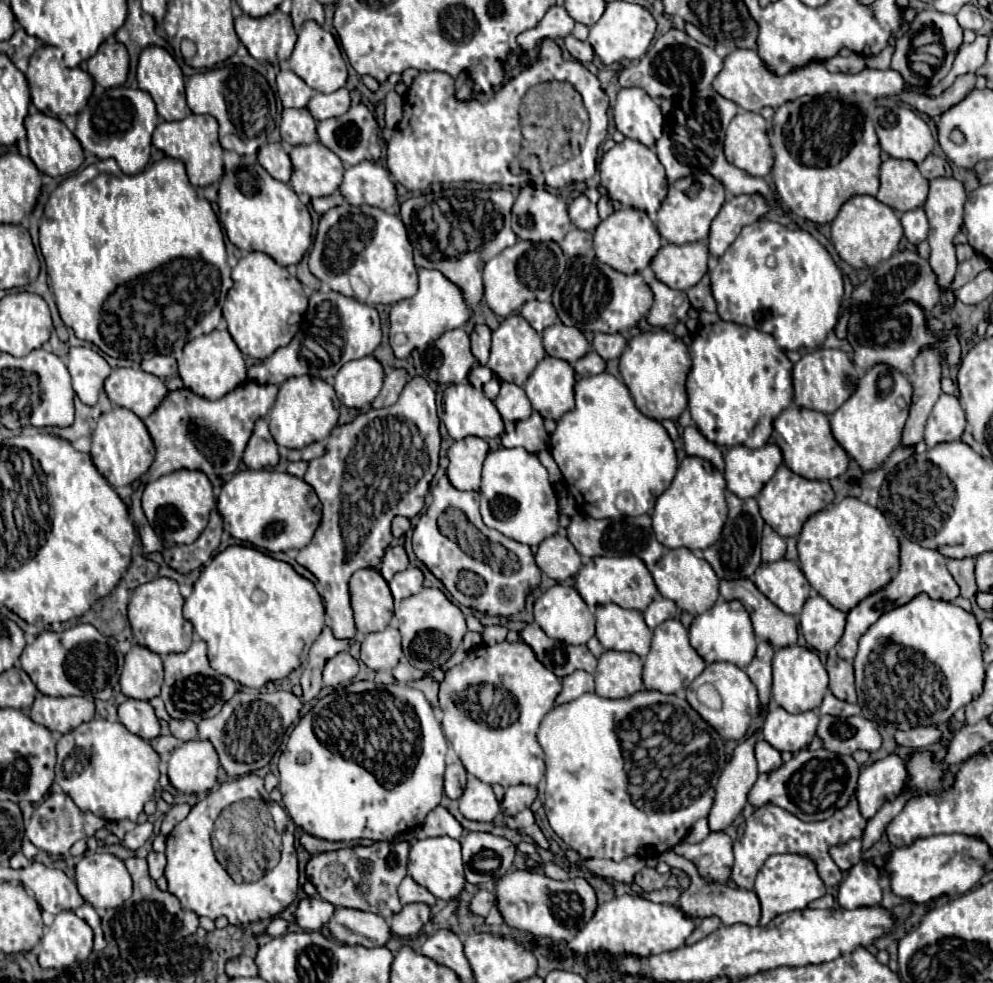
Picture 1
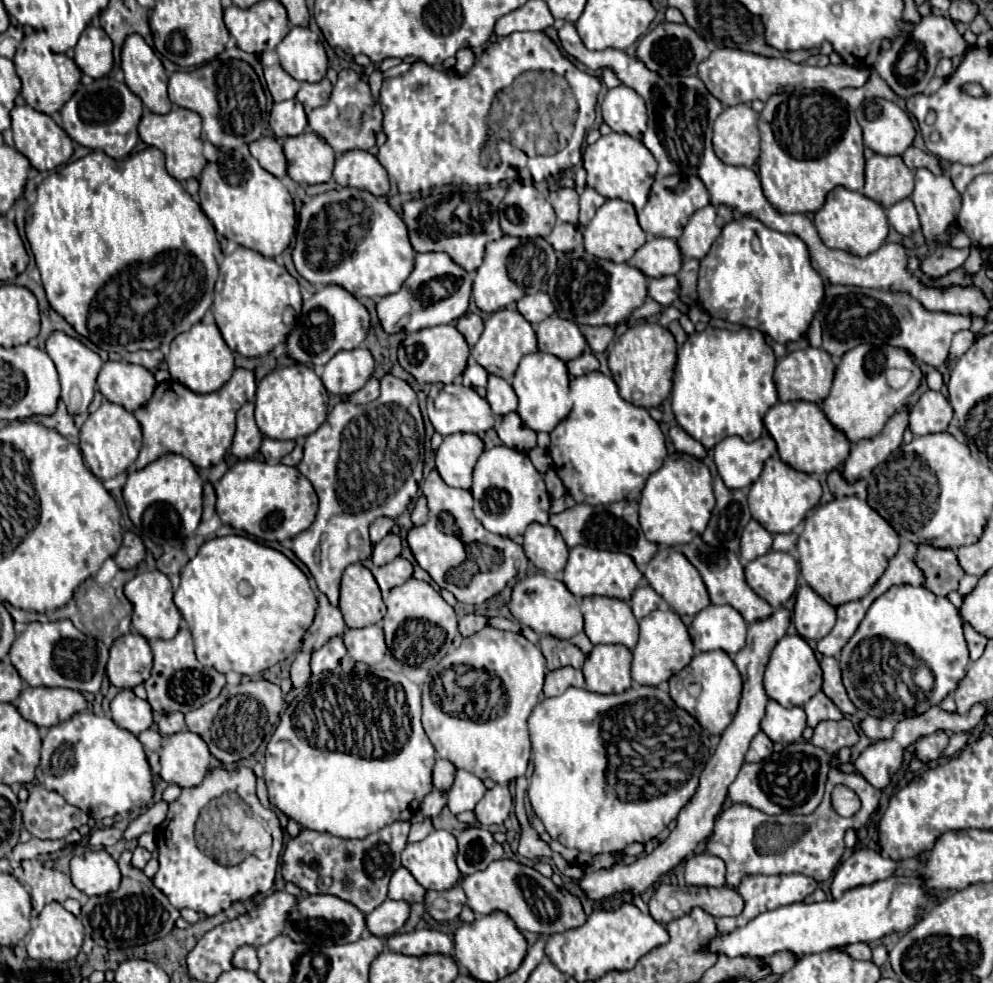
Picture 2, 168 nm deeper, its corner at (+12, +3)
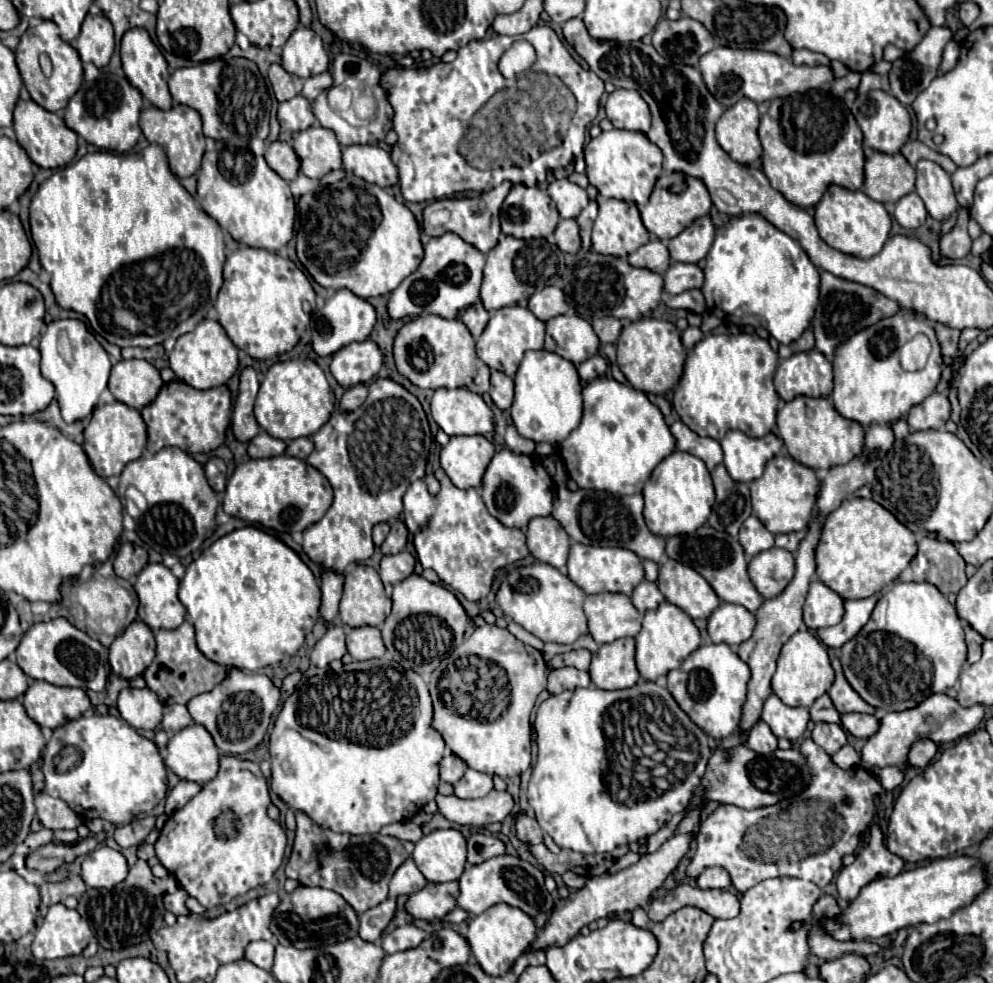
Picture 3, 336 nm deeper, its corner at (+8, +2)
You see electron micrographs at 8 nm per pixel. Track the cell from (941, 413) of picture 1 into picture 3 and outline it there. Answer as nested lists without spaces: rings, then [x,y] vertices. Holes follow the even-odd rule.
[[[934,392],[924,402],[910,408],[906,422],[914,430],[942,430],[948,418],[950,418],[948,396]]]

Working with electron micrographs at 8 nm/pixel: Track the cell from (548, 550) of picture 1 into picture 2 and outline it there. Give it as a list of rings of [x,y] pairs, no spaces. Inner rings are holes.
[[[532,523],[524,533],[526,557],[544,573],[558,573],[566,567],[568,547],[552,525]]]

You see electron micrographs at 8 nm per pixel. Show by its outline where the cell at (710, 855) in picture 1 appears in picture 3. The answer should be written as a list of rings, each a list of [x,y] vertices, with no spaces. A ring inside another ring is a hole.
[[[712,866],[712,868],[706,868],[698,878],[696,878],[698,886],[700,888],[730,888],[730,876],[724,868],[718,868],[718,866]]]

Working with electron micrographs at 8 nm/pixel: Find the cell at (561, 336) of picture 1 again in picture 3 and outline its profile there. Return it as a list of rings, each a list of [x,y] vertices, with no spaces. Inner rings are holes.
[[[556,316],[546,322],[546,350],[580,364],[598,354],[600,340],[594,328],[580,316]]]

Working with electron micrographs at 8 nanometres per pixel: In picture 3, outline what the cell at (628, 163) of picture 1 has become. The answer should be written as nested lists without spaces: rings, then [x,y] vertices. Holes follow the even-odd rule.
[[[610,130],[602,132],[598,138],[592,138],[584,146],[586,176],[592,186],[598,188],[604,198],[618,198],[626,202],[636,202],[638,206],[646,204],[654,182],[662,170],[662,152],[652,144],[642,132],[630,130]]]

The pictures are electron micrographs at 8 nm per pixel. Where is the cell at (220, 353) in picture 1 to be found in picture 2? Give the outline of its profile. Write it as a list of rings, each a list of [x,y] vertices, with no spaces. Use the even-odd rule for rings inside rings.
[[[196,323],[190,331],[180,333],[172,341],[170,353],[166,357],[166,365],[168,365],[172,379],[184,383],[194,393],[218,391],[234,373],[236,369],[234,361],[234,353],[228,349],[228,345],[224,343],[224,339],[214,323],[210,323],[210,325]]]

